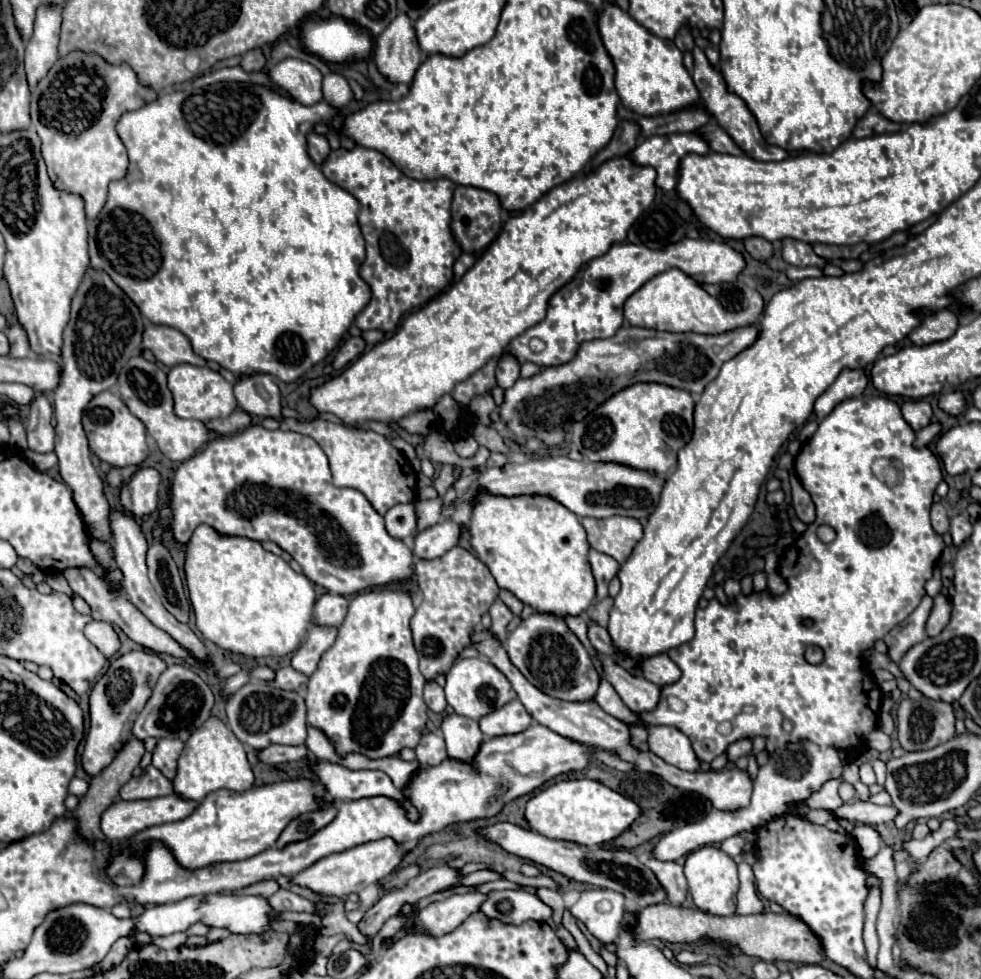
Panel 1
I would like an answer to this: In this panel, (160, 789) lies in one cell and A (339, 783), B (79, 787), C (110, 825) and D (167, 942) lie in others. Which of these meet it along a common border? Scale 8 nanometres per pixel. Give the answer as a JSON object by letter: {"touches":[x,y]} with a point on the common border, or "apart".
{"A":"apart","B":"apart","C":{"touches":[145,798]},"D":"apart"}

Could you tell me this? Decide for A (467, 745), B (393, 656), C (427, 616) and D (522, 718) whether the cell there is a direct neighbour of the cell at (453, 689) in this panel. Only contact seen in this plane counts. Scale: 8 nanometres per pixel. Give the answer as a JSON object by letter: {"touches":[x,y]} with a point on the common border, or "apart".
{"A":{"touches":[465,716]},"B":"apart","C":{"touches":[451,666]},"D":{"touches":[496,709]}}

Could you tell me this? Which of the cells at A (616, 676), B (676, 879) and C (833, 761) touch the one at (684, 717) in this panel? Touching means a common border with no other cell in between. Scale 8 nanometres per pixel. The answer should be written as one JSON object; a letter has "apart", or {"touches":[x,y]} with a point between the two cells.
{"A":{"touches":[648,711]},"B":"apart","C":{"touches":[807,739]}}

